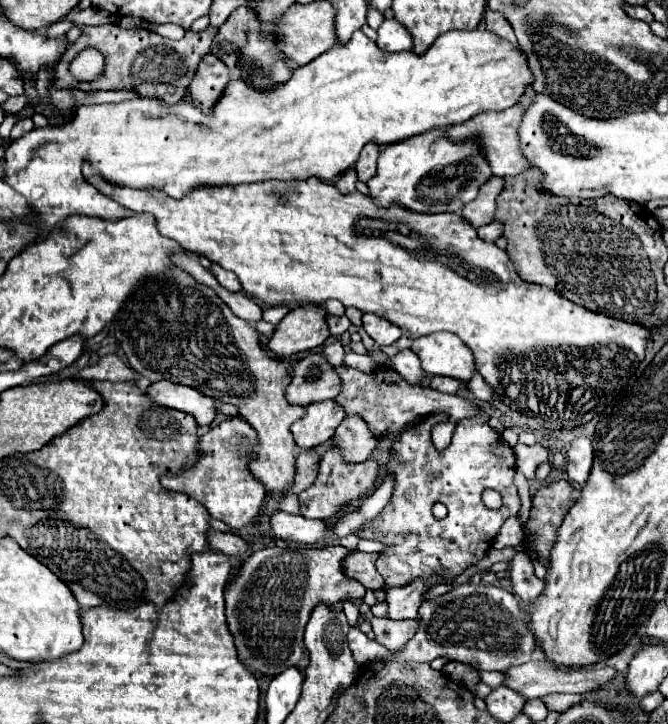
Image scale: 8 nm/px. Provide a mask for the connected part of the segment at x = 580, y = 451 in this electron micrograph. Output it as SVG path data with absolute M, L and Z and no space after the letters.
M578 437L566 451L566 473L568 479L576 485L584 485L584 481L590 477L592 461L594 461L594 449L592 441L588 437Z

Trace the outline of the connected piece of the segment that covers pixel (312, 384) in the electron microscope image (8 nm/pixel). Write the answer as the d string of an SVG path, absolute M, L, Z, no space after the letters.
M310 351L294 367L292 383L286 389L286 399L296 405L310 405L316 401L334 399L340 389L340 375L334 365L328 363L322 351Z

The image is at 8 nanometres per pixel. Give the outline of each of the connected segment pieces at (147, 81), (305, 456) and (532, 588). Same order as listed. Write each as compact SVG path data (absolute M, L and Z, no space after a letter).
M108 25L108 39L106 31L100 33L102 47L98 47L100 51L108 51L106 69L100 79L88 83L88 89L126 89L140 95L156 95L178 101L184 97L184 91L198 67L200 57L210 53L210 45L216 33L218 29L210 25L200 33L186 31L180 41L170 41L148 29L122 29L120 25Z
M300 449L298 459L296 459L296 483L292 487L292 493L302 493L304 489L308 489L316 475L318 475L318 453L316 449Z
M516 553L510 561L510 577L514 585L514 595L518 595L524 603L534 603L546 587L544 579L534 575L534 565L528 553Z

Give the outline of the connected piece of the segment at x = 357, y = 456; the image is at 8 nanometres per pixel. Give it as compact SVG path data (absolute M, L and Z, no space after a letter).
M346 417L334 435L334 445L342 447L342 455L348 463L368 459L376 443L378 439L372 437L372 431L362 417Z

